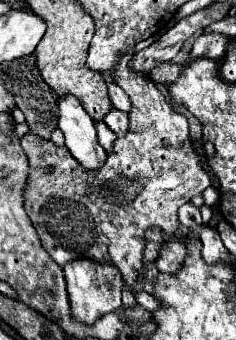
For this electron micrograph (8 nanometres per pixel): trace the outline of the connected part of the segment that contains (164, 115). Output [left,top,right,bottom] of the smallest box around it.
[21,50,211,306]

